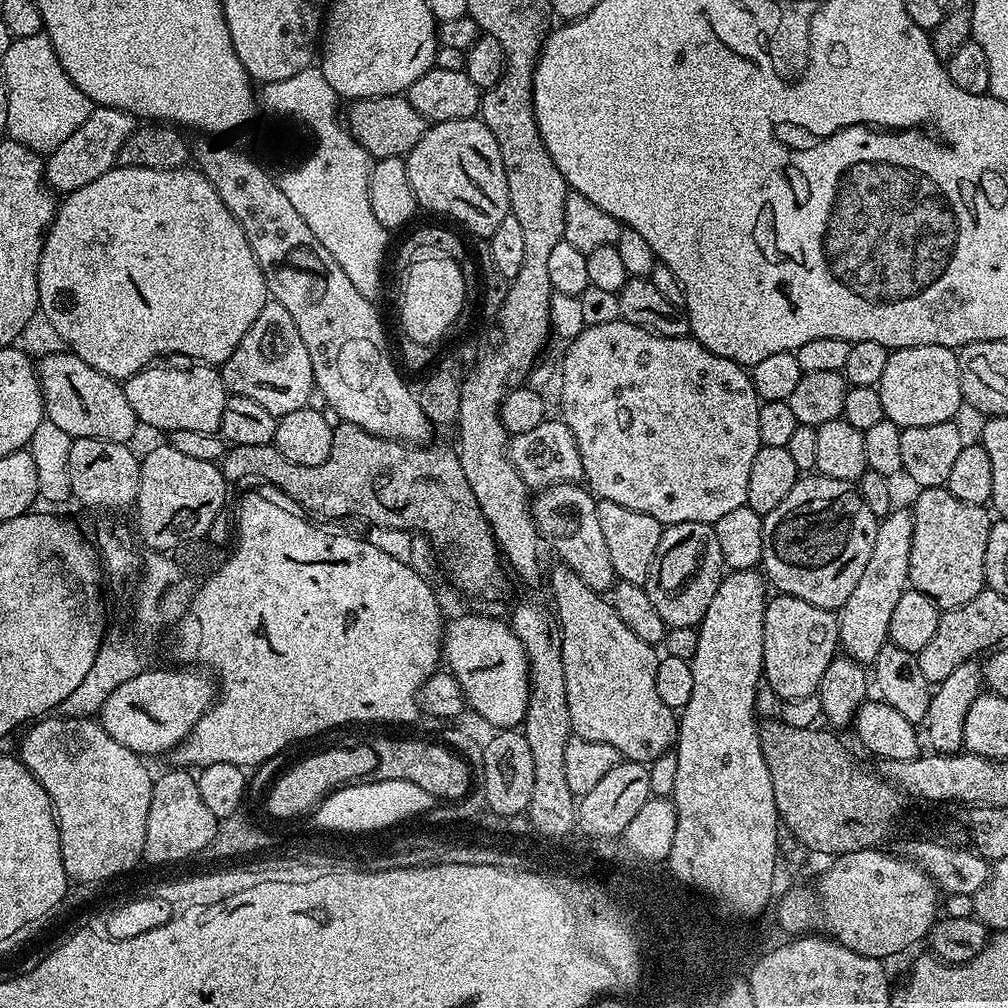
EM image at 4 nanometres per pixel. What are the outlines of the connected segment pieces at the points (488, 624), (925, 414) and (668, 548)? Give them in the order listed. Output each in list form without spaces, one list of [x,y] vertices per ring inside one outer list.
[[[460,616],[444,629],[442,656],[447,671],[458,680],[464,691],[467,707],[472,708],[496,730],[512,730],[523,725],[528,709],[528,659],[522,642],[514,634],[507,619],[495,620],[492,616]]]
[[[946,346],[894,348],[886,358],[886,371],[878,385],[884,415],[901,430],[934,426],[934,422],[956,420],[964,395],[960,385],[958,355]]]
[[[678,522],[661,531],[648,580],[642,586],[648,591],[650,602],[654,602],[654,610],[658,610],[665,626],[669,629],[696,628],[725,575],[726,565],[715,527],[702,522]]]

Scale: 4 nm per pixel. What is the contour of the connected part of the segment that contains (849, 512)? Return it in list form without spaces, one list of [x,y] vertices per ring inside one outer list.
[[[808,474],[763,516],[762,572],[777,593],[839,610],[870,562],[878,518],[849,481]]]

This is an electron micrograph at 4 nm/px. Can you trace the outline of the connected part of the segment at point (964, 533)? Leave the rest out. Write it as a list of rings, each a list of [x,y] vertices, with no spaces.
[[[947,487],[925,488],[915,494],[916,505],[911,505],[910,508],[914,522],[914,538],[910,542],[908,583],[915,591],[930,597],[941,610],[966,606],[966,602],[970,602],[974,594],[978,594],[986,587],[984,582],[986,538],[992,529],[993,517],[987,507],[954,498],[954,494],[950,494]]]

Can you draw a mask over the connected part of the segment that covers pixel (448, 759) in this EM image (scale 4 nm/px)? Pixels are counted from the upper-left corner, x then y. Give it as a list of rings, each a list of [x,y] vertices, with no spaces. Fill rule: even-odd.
[[[386,736],[371,741],[376,756],[376,770],[372,778],[376,781],[414,782],[422,790],[430,793],[433,799],[459,801],[472,788],[472,769],[469,764],[447,745],[412,738],[388,738]]]

